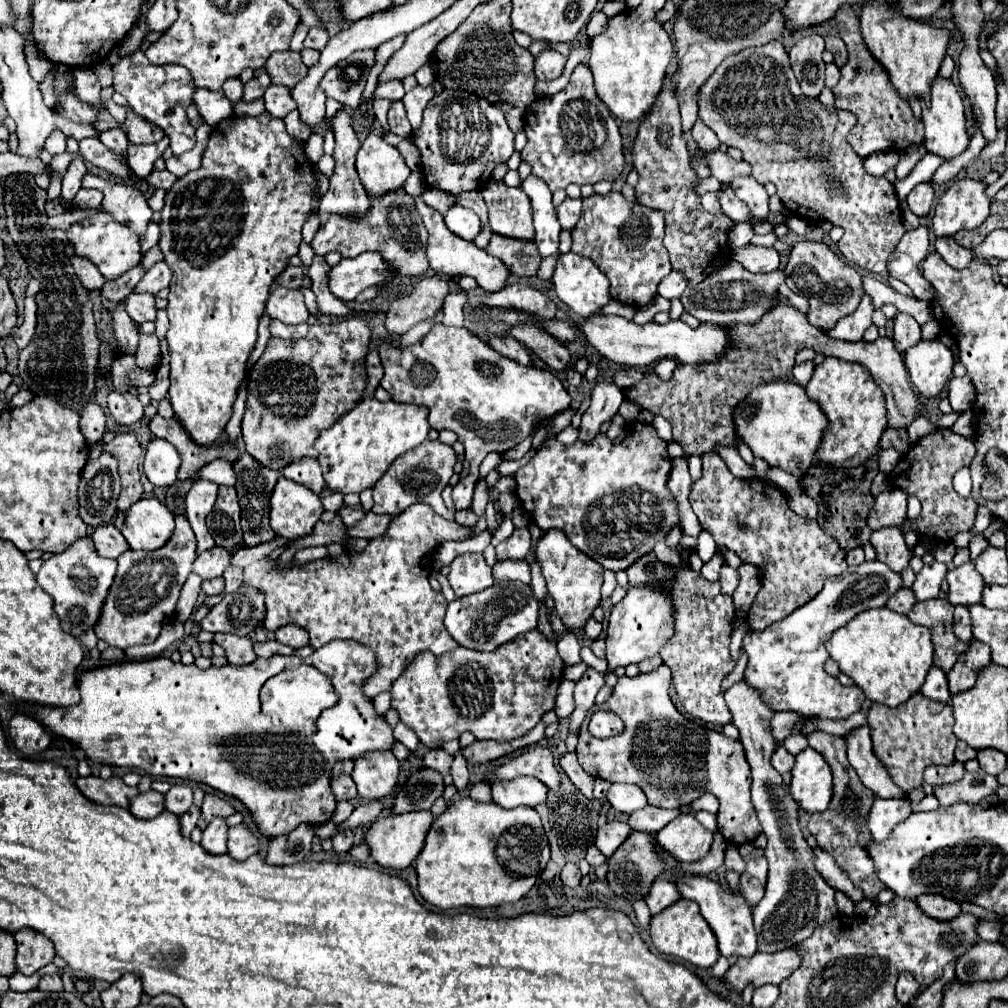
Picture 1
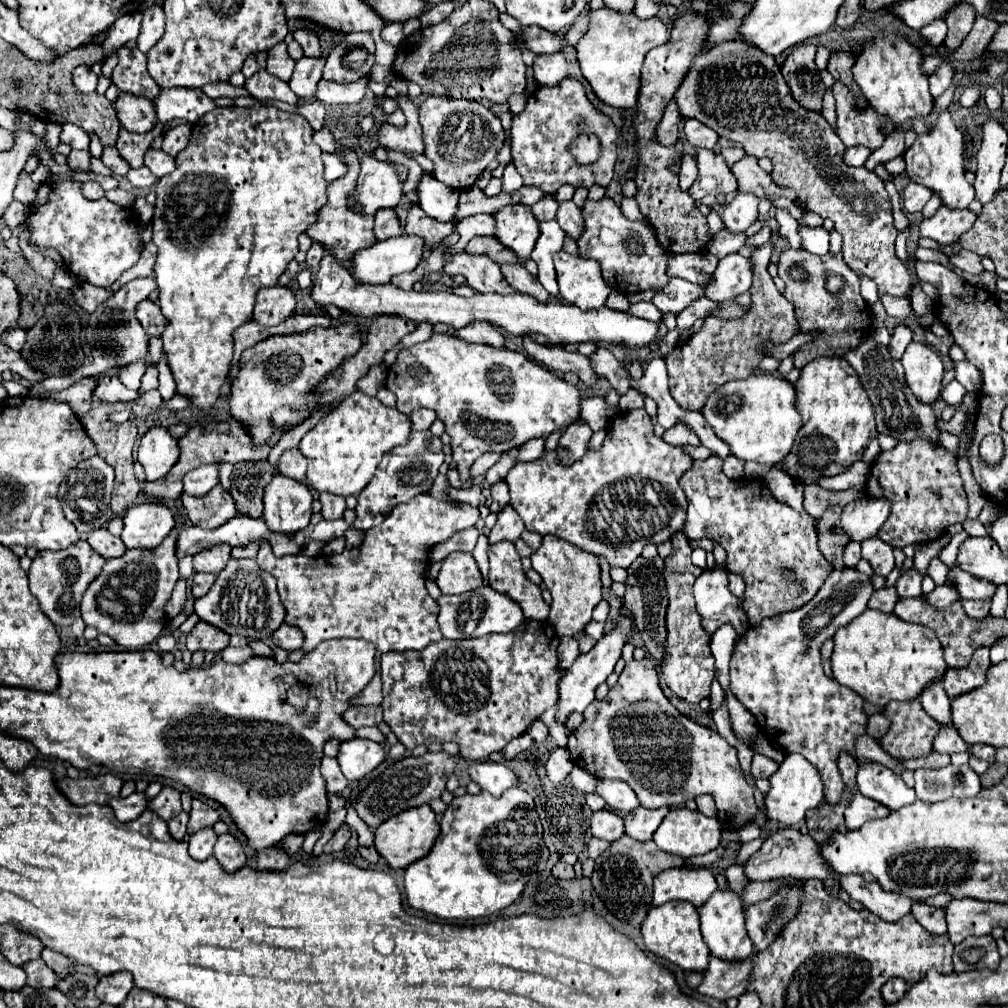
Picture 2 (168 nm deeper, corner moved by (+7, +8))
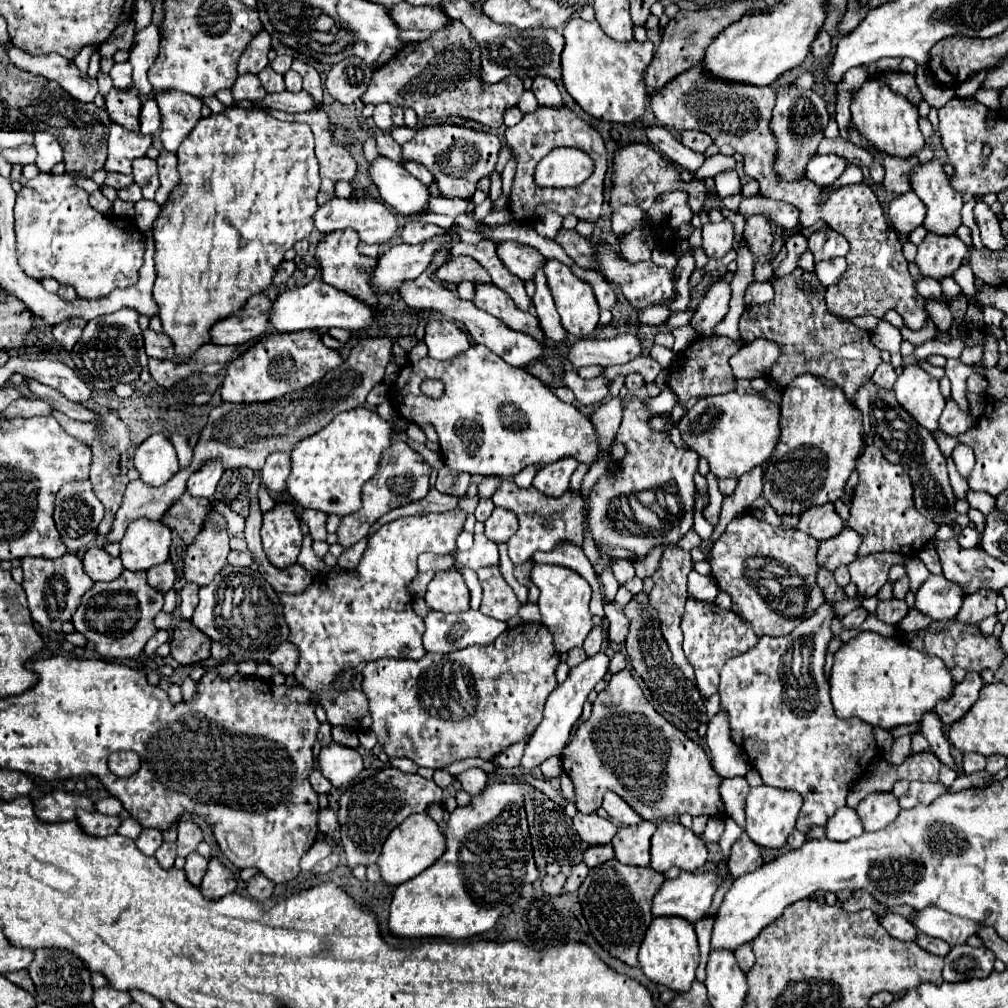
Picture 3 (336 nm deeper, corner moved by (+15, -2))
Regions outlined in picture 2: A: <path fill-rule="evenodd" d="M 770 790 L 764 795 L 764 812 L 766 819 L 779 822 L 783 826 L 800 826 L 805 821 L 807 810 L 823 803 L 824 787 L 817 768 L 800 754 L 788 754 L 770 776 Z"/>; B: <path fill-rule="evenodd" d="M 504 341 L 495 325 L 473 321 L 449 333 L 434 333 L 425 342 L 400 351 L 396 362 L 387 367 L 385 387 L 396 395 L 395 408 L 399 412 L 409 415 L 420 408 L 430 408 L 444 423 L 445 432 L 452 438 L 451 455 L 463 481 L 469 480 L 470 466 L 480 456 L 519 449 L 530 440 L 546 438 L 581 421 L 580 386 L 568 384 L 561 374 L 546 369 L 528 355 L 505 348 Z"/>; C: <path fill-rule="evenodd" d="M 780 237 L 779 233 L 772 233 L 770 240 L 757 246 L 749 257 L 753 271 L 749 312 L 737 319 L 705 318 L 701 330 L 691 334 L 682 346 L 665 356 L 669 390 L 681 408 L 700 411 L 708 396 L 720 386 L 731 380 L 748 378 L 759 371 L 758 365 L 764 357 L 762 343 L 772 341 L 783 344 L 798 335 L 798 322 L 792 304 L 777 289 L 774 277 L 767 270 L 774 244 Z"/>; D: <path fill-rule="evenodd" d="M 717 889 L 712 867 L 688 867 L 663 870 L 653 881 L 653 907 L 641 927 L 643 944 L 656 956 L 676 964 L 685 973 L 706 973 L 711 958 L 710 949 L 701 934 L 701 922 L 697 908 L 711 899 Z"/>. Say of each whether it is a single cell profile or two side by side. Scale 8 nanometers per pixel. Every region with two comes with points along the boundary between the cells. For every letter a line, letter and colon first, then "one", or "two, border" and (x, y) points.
A: one
B: two, border (450, 332), (456, 338), (463, 338), (466, 341), (488, 343), (495, 347), (503, 347)
C: one
D: two, border (653, 907), (676, 899), (691, 902), (697, 907)

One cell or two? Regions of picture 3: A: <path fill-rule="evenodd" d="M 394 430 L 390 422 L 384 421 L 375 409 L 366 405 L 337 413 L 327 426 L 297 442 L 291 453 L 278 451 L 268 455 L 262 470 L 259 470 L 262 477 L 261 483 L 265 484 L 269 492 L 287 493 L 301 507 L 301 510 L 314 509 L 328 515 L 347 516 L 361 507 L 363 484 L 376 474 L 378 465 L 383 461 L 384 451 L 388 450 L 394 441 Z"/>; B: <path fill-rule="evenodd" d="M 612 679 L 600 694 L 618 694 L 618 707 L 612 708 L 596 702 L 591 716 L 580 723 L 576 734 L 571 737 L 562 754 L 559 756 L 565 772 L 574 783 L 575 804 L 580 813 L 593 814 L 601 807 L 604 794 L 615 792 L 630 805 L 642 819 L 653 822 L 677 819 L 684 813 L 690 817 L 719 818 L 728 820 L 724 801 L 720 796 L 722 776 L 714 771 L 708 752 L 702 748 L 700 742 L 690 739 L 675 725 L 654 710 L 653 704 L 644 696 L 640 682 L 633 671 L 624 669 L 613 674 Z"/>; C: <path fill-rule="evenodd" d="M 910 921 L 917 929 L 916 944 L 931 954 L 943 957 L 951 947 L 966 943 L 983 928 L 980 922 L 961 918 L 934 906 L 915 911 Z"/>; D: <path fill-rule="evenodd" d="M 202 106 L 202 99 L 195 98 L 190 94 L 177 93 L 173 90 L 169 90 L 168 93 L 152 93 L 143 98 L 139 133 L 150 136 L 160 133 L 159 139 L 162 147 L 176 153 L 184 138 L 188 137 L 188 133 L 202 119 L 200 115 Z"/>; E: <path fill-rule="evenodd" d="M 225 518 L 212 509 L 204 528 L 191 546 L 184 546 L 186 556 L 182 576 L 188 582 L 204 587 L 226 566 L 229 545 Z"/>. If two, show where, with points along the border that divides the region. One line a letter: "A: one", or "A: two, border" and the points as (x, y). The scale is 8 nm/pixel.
A: two, border (291, 453), (290, 470), (285, 482), (286, 492)
B: one
C: two, border (917, 930), (920, 929), (929, 935), (939, 937), (951, 946)
D: two, border (152, 94), (161, 114), (160, 132)
E: one

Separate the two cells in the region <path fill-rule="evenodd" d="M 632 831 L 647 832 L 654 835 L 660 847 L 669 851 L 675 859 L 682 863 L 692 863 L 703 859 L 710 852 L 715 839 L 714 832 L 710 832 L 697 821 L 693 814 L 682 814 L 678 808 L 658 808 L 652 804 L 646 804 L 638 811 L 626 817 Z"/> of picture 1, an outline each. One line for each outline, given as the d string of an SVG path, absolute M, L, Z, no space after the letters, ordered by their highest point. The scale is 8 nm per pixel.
M646 804L638 811L626 817L632 831L647 832L656 835L663 827L682 814L678 808L658 808L652 804Z
M685 812L657 832L655 839L682 864L703 859L710 852L715 837L693 814Z

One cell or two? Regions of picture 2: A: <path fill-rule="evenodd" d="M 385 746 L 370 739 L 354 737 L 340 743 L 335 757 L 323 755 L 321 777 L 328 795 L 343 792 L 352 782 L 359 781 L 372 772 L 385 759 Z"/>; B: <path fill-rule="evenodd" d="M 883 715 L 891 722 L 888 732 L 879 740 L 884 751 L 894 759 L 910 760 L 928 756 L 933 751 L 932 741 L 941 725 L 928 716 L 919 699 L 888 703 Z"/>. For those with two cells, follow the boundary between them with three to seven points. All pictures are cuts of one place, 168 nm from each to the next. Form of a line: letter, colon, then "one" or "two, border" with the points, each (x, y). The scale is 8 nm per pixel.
A: two, border (335, 757), (341, 773), (350, 783)
B: one

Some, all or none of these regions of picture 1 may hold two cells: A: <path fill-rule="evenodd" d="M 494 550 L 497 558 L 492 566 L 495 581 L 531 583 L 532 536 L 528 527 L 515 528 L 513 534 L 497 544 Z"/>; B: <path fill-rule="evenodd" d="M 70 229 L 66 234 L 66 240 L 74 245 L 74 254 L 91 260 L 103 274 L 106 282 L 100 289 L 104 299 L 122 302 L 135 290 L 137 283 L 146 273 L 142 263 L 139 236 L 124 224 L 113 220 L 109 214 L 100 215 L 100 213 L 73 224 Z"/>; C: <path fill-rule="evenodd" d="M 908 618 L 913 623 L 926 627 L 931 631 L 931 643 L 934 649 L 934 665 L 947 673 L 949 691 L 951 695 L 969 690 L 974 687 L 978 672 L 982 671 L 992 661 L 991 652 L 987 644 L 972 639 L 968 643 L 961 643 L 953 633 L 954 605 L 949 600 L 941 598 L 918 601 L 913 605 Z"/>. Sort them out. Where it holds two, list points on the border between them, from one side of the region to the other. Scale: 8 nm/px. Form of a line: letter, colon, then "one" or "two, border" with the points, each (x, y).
A: two, border (528, 560), (503, 559), (497, 561)
B: two, border (141, 263), (139, 262), (135, 266), (130, 267), (117, 278), (106, 281)
C: two, border (968, 643), (957, 658), (948, 673)

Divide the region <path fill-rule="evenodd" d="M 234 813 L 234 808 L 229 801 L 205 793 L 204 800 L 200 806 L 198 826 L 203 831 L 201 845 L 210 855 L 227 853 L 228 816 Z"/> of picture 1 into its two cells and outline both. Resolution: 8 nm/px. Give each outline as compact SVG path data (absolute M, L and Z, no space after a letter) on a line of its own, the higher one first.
M205 793L204 800L200 806L200 815L198 819L198 826L201 830L205 830L211 823L211 819L216 817L228 818L234 813L234 808L229 801L215 796L215 794Z
M216 817L211 819L211 823L202 830L203 838L201 845L210 855L220 855L227 853L229 826L226 818Z

